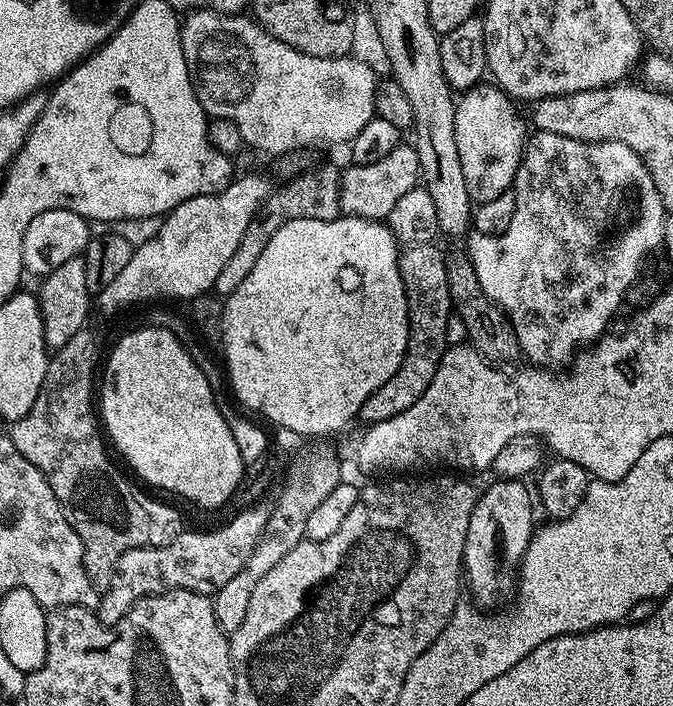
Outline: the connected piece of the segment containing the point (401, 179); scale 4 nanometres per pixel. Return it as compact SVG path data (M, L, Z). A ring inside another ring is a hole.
M402 142L386 158L369 164L352 164L340 173L340 211L345 216L357 216L363 220L387 221L390 210L409 190L418 187L420 163L415 147Z

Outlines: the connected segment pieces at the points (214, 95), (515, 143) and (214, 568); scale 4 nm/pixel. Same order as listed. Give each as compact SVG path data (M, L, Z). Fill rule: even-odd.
M199 10L189 11L183 17L180 41L192 79L192 89L200 105L212 120L234 122L241 141L260 154L269 152L272 158L279 158L299 153L299 148L347 145L356 137L358 130L362 130L362 126L366 126L366 122L376 115L378 75L366 61L355 60L355 55L318 58L302 54L271 36L247 15L224 16L221 12Z
M481 82L463 93L456 100L454 139L458 142L458 158L462 161L462 175L466 178L466 190L476 203L490 202L498 194L509 191L515 185L516 171L524 159L526 120L516 113L511 97L492 82Z
M257 502L245 507L225 528L213 532L191 532L185 530L172 544L153 548L126 550L114 566L114 576L110 586L100 594L98 615L100 623L109 626L116 624L144 596L157 596L159 592L169 592L175 588L185 588L191 592L215 594L242 566L254 550L258 538L268 521L269 509Z

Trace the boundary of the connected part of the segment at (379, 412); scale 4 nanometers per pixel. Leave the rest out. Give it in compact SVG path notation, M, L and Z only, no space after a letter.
M435 243L405 244L401 247L400 273L408 299L408 345L398 370L394 370L391 378L382 382L382 386L362 402L359 419L364 420L365 425L386 422L386 418L394 418L394 414L410 410L410 406L426 394L426 386L434 382L434 374L438 374L438 366L450 347L448 319L453 319L454 309L448 285L448 261L445 253L440 253L436 247Z

